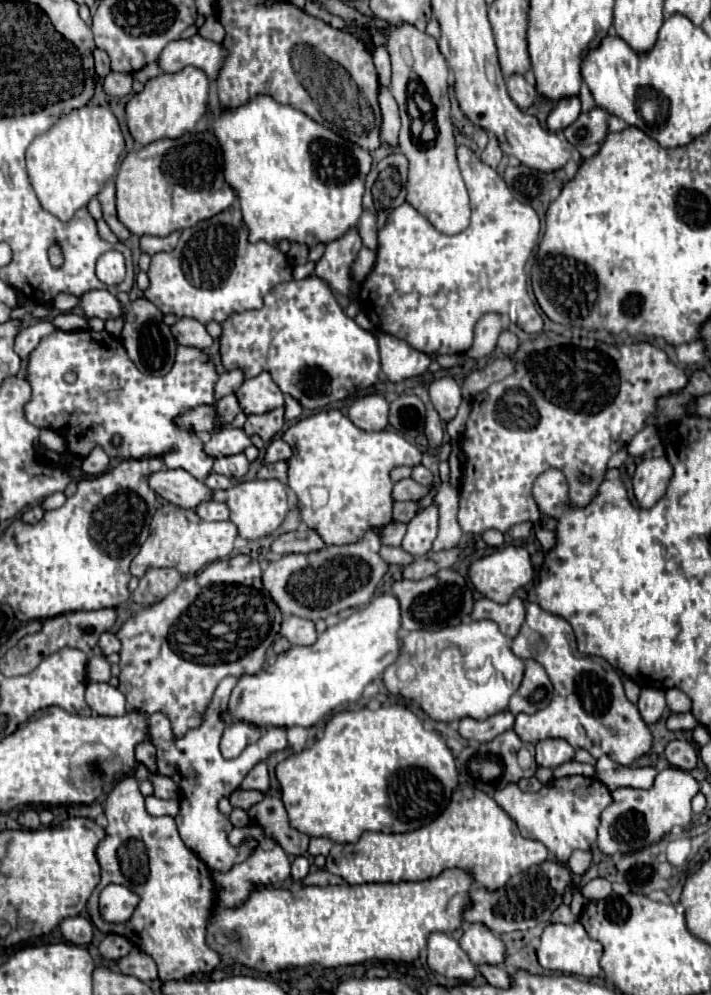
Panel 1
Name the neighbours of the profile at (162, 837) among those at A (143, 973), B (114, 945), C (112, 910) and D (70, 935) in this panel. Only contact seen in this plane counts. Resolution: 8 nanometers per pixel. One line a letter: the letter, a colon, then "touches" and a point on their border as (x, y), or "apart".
A: touches (151, 958)
B: touches (120, 935)
C: touches (99, 911)
D: touches (92, 923)

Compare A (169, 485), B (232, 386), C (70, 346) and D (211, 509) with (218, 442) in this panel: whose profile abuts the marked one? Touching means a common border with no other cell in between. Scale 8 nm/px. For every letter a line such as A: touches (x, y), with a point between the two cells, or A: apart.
A: apart
B: apart
C: touches (204, 451)
D: apart

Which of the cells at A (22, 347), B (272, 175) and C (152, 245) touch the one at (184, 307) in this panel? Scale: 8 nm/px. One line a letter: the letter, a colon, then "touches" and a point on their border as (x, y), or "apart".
A: apart
B: touches (247, 229)
C: touches (169, 251)

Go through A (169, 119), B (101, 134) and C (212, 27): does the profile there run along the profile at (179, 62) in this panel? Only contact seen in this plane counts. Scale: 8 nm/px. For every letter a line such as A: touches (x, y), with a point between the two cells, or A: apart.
A: touches (188, 66)
B: apart
C: touches (208, 39)

